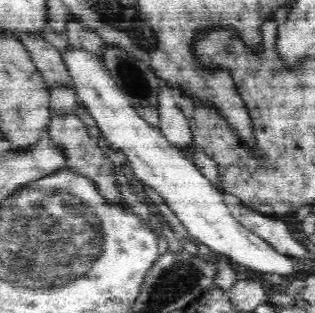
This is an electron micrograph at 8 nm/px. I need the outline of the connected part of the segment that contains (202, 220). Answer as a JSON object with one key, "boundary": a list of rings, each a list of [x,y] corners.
{"boundary":[[[69,46],[66,50],[60,51],[62,62],[66,65],[73,89],[76,92],[79,103],[87,108],[91,117],[95,119],[106,143],[111,149],[122,151],[127,157],[127,161],[132,167],[134,177],[138,178],[145,185],[155,189],[157,193],[167,201],[167,205],[180,219],[187,229],[189,236],[198,239],[201,243],[210,247],[217,254],[227,255],[229,261],[235,261],[235,265],[245,265],[245,269],[257,269],[263,273],[275,273],[277,275],[291,275],[297,268],[292,257],[280,254],[267,240],[251,233],[242,223],[239,223],[228,210],[227,196],[223,191],[212,186],[212,183],[205,179],[205,176],[194,166],[194,163],[186,154],[177,149],[166,137],[163,137],[159,127],[151,126],[147,123],[131,105],[129,97],[115,84],[102,60],[97,54],[87,52],[83,49]]]}

